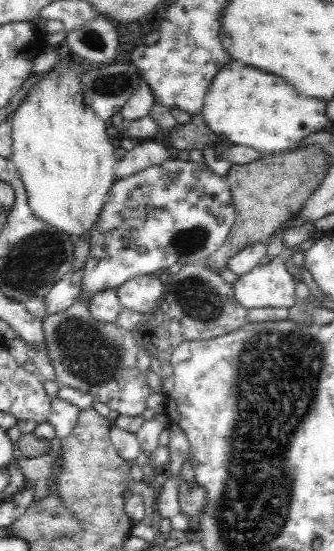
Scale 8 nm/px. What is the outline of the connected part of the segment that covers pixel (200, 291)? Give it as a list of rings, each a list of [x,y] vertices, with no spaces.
[[[187,265],[182,267],[173,279],[169,279],[165,293],[156,308],[148,314],[147,321],[140,328],[135,329],[138,348],[147,350],[150,355],[150,368],[160,378],[169,377],[173,373],[170,365],[171,356],[181,343],[194,340],[207,341],[229,334],[247,324],[249,322],[247,316],[248,310],[235,299],[234,287],[231,284],[225,284],[219,275],[204,268],[203,265]]]

